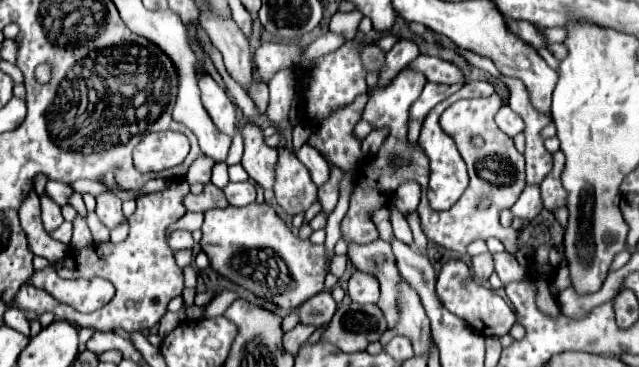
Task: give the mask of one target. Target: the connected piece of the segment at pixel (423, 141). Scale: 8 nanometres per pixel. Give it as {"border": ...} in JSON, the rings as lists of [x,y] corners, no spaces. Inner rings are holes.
{"border":[[[476,80],[468,82],[466,86],[462,86],[456,94],[452,94],[450,98],[446,98],[444,102],[440,102],[438,106],[432,108],[432,112],[428,114],[428,118],[422,124],[422,132],[418,138],[418,146],[424,150],[424,154],[430,160],[430,188],[428,188],[428,200],[430,206],[436,210],[448,210],[450,206],[454,206],[458,202],[458,198],[464,194],[466,186],[468,186],[468,172],[466,172],[466,164],[462,160],[462,156],[456,150],[456,144],[452,142],[452,138],[448,134],[444,134],[444,130],[440,128],[440,114],[454,102],[462,100],[462,98],[478,98],[478,96],[490,96],[495,92],[494,86],[486,81]]]}

